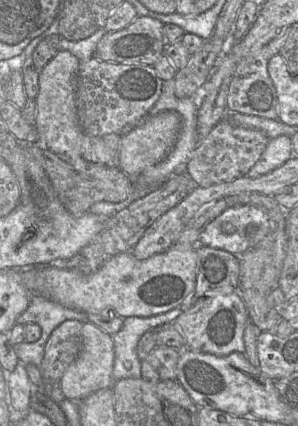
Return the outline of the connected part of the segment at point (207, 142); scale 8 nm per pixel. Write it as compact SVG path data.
M223 118L205 138L200 139L191 158L184 166L184 172L199 187L208 187L246 176L261 157L269 140L260 131L233 125Z

